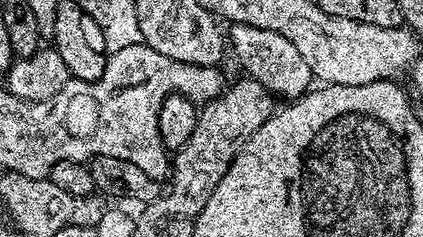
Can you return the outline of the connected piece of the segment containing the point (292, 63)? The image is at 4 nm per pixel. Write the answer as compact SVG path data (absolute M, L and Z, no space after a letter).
M232 24L227 29L226 40L230 45L230 52L236 55L238 63L244 67L248 76L253 76L262 87L276 96L285 96L285 101L297 100L313 87L314 77L310 66L302 59L302 54L294 50L291 42L286 42L282 34L274 34L274 30L258 30L258 26L246 24Z

